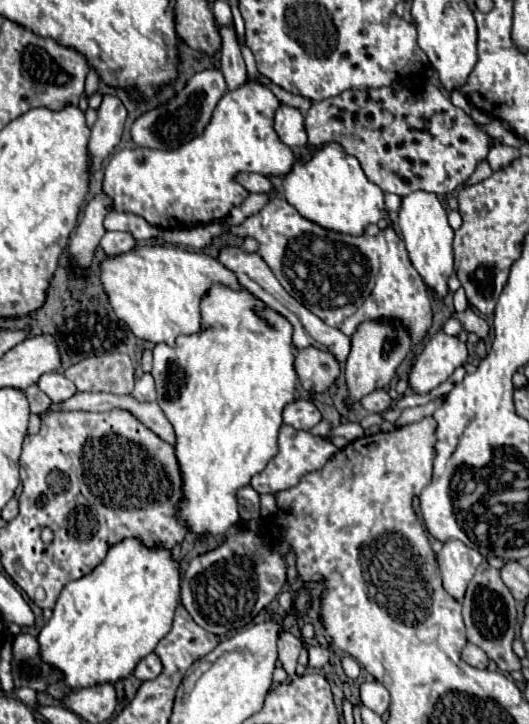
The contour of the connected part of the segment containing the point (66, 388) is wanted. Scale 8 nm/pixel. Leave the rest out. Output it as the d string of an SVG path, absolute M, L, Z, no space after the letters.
M50 372L50 374L44 374L40 380L38 380L38 388L50 396L50 400L54 404L62 404L66 402L68 398L72 398L78 390L76 386L64 376L64 374L58 374L58 372Z

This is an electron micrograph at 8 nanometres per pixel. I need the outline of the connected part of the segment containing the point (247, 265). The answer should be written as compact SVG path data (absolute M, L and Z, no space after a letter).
M230 246L230 248L224 248L224 250L220 252L218 260L238 276L240 284L242 284L248 292L252 292L252 294L254 294L258 300L262 300L270 310L278 312L280 316L284 316L284 318L292 324L292 330L294 330L294 332L292 332L292 342L296 344L296 348L314 346L314 348L318 348L318 350L324 350L324 352L332 354L338 362L346 362L346 358L348 358L348 354L350 354L350 348L352 348L350 338L344 336L338 328L332 328L332 326L324 324L316 314L308 312L298 300L294 300L294 298L282 288L282 284L274 278L274 274L270 272L270 268L264 264L264 260L262 260L256 252L254 252L254 254L244 254L242 248Z

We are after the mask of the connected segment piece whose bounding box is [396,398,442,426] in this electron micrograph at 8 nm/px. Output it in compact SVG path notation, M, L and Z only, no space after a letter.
M434 398L434 400L430 400L426 406L404 408L404 410L402 410L402 414L400 414L400 418L396 420L396 424L398 424L398 426L404 426L404 424L418 422L418 420L422 420L424 416L432 416L432 414L434 414L434 410L436 410L440 404L442 404L442 400L440 400L440 398Z

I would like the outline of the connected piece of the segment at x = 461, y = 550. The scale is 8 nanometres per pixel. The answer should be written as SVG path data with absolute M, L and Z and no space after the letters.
M450 540L448 544L442 546L436 558L438 558L444 590L452 598L462 602L468 582L472 580L476 568L480 566L482 556L476 550L460 544L460 540Z

